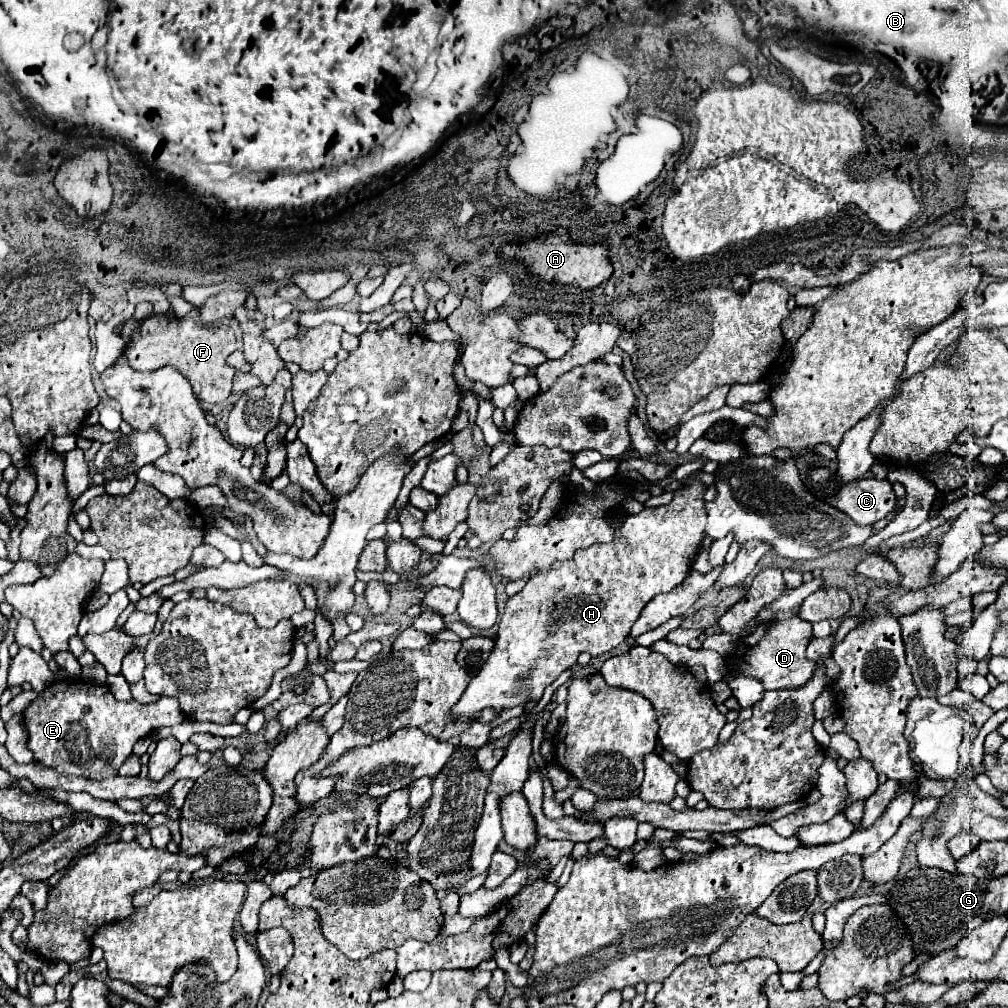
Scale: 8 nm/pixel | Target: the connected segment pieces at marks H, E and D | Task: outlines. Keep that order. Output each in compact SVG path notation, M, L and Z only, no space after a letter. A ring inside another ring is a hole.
M690 480L680 490L676 490L674 500L670 504L658 508L644 508L642 512L628 516L620 528L620 542L594 544L590 548L578 550L572 560L556 562L552 570L538 572L518 594L510 596L498 624L494 648L484 666L470 680L462 698L454 704L452 720L446 722L440 740L450 740L452 736L466 732L470 724L478 720L478 714L488 706L494 710L502 710L524 704L528 710L528 704L540 700L544 688L550 686L566 668L572 668L582 652L600 656L624 642L630 636L630 628L638 620L642 608L656 594L668 592L678 586L690 572L694 556L698 554L700 540L704 538L704 490L704 484Z
M78 680L52 682L24 710L28 748L34 752L34 760L62 774L94 780L116 776L138 738L144 738L154 728L174 726L184 720L186 716L182 716L174 698L160 698L156 704L118 702L106 684Z
M798 616L758 624L754 632L738 640L738 642L744 642L744 650L738 658L732 660L732 668L742 676L756 678L764 686L764 690L804 686L816 670L816 664L806 658L806 646L810 638L812 638L812 624Z

